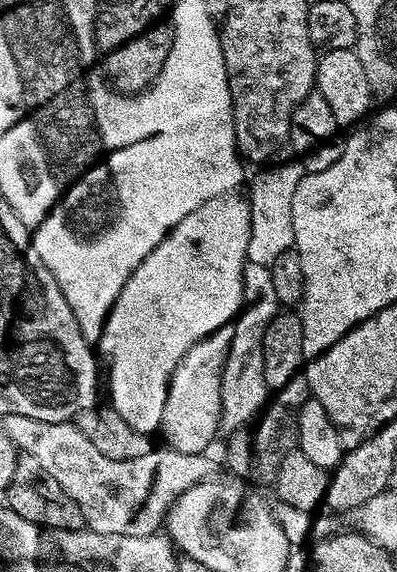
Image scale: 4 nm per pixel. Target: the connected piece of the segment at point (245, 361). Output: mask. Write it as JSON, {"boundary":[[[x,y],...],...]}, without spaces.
{"boundary":[[[247,262],[242,274],[242,301],[244,310],[233,324],[234,335],[229,336],[230,351],[226,354],[226,363],[222,367],[222,384],[220,385],[222,422],[220,427],[226,433],[249,423],[268,403],[264,365],[262,364],[262,334],[268,321],[272,321],[272,317],[280,310],[269,266]]]}

